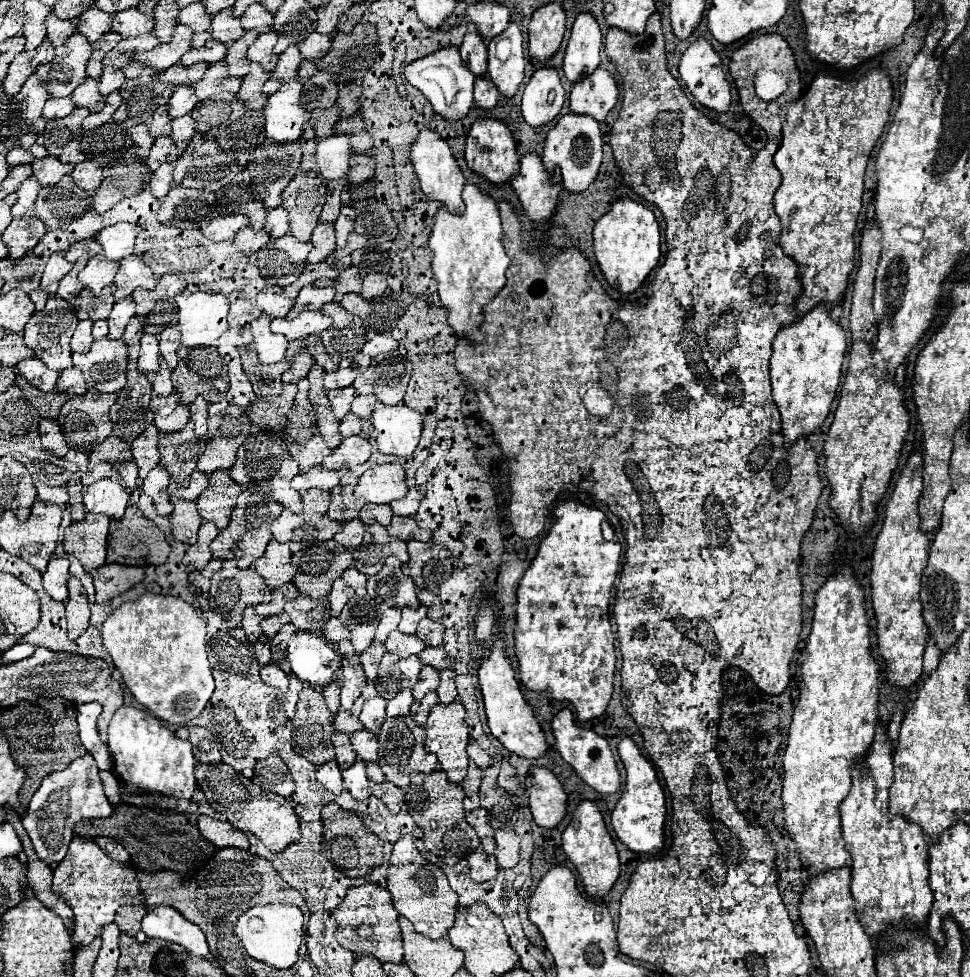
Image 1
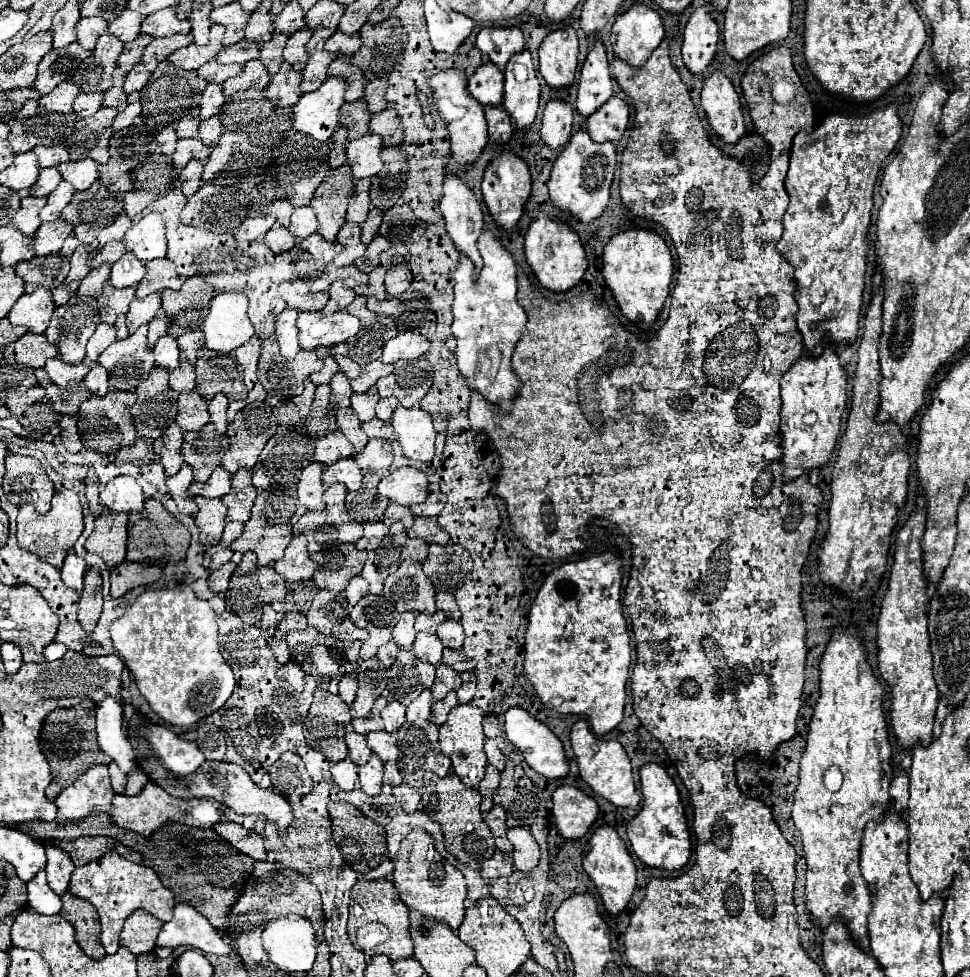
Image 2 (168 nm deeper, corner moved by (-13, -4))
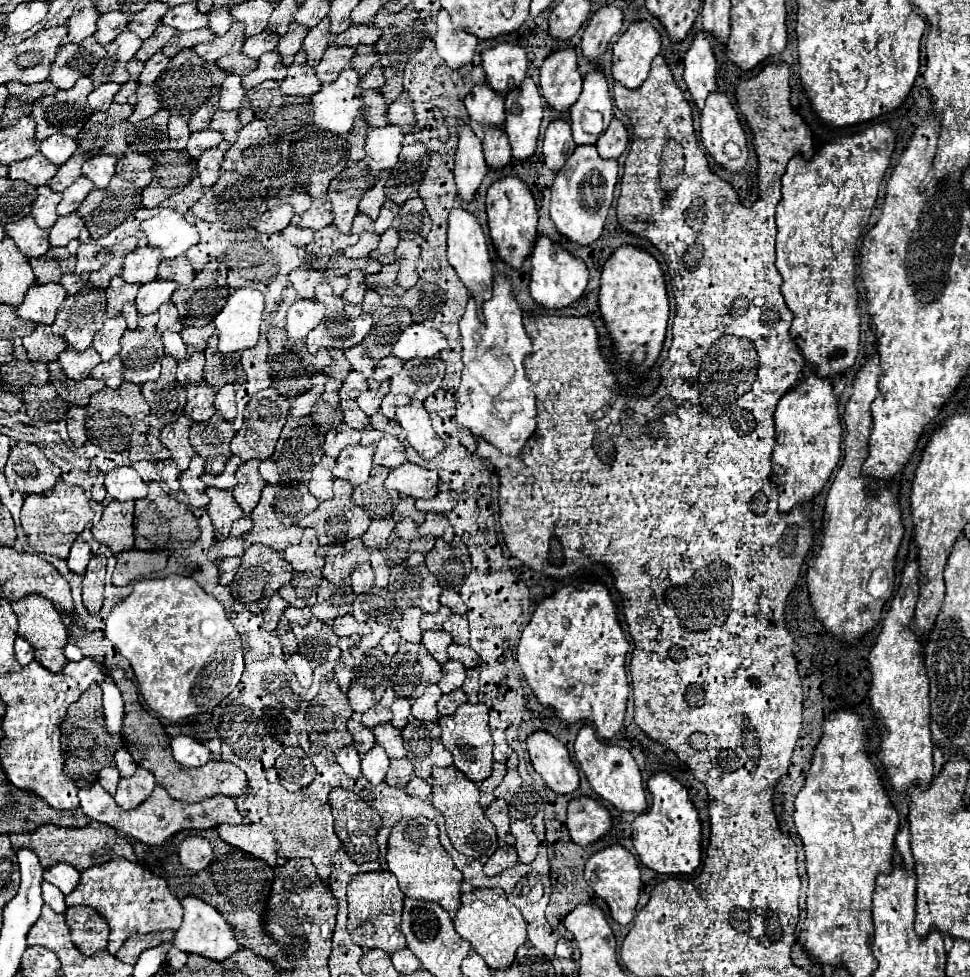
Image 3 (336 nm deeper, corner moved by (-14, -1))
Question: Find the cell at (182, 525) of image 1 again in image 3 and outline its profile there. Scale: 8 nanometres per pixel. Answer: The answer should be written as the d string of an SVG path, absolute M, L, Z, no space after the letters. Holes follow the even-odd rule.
M208 487L208 497L210 497L210 503L208 503L206 511L214 525L214 537L216 537L216 541L224 541L230 533L232 523L242 517L242 511L230 491Z

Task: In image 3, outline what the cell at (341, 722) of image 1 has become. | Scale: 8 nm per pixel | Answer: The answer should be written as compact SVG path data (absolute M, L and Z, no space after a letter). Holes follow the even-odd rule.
M372 707L370 711L366 711L364 715L362 715L362 723L364 725L368 725L370 729L374 729L376 725L380 725L380 723L386 723L386 721L390 721L392 719L392 713L386 709L386 707Z

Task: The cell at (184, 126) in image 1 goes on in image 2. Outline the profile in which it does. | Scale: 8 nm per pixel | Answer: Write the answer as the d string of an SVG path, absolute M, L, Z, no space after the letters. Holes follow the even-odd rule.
M213 116L213 118L209 118L209 120L203 120L201 126L199 126L199 138L201 138L209 148L215 148L215 146L217 146L221 134L223 134L223 124L221 124L221 118L219 118L219 116Z

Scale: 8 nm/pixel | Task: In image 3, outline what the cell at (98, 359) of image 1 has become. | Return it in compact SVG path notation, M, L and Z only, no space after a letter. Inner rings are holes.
M158 313L144 315L134 331L126 331L120 341L120 359L124 363L124 381L146 383L160 375L160 361L164 357L162 339L156 335Z

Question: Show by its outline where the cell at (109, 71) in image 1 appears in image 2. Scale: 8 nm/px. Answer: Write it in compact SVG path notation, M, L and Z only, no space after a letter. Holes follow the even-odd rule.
M137 64L125 78L125 92L141 90L147 84L149 76L151 76L151 72L147 72L147 68L143 64Z

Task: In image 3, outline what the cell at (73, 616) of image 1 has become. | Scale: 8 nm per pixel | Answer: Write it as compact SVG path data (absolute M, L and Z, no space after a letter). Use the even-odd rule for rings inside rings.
M92 555L88 569L84 573L84 583L82 583L82 601L90 615L96 615L102 609L104 575L106 575L104 555Z

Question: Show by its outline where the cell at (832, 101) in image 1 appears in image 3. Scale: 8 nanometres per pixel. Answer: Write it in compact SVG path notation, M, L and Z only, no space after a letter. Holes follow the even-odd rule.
M874 123L866 129L862 129L860 133L854 133L854 135L842 135L842 137L836 137L832 141L828 141L826 145L822 145L812 159L804 159L802 155L794 155L782 175L782 201L780 205L776 207L776 225L778 225L778 235L776 235L776 267L784 279L782 283L782 295L784 295L784 301L788 305L788 309L794 313L794 321L792 321L792 327L790 327L790 337L796 341L798 349L802 351L802 357L806 361L804 365L804 375L820 375L820 377L834 377L836 373L844 373L846 369L850 369L856 361L856 355L858 355L858 345L860 345L860 313L858 313L858 289L856 289L856 243L858 243L858 237L862 235L864 227L868 225L868 219L870 219L870 211L874 207L874 201L878 197L878 187L882 183L882 177L890 165L890 157L892 157L892 151L896 147L896 135L892 131L892 127L888 123ZM844 337L844 347L836 347Z

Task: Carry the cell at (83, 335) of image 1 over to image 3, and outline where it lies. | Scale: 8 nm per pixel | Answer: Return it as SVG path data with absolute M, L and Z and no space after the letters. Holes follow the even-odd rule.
M122 317L108 319L104 327L94 335L92 347L100 353L102 361L110 361L120 351L120 337L126 331L126 321Z

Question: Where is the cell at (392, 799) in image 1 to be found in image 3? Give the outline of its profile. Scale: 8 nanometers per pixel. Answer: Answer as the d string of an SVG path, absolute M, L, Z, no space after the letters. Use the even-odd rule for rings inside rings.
M412 777L410 779L410 783L404 787L406 789L406 793L410 795L410 797L416 797L416 799L420 799L420 801L428 801L428 797L430 797L430 783L428 781L424 781L424 779L418 779L418 777Z

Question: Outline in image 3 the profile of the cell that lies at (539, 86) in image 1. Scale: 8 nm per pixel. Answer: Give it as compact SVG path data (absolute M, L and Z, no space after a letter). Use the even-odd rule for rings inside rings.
M554 119L544 133L542 153L544 153L546 165L552 171L558 171L566 163L566 159L572 155L574 149L576 149L576 143L572 139L570 123L564 119Z

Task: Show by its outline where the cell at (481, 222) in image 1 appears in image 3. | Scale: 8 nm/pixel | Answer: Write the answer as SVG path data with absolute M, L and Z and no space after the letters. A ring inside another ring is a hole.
M496 273L492 299L482 305L476 299L468 299L464 317L460 319L460 335L464 369L458 387L456 421L506 455L520 455L520 449L536 427L536 397L522 365L530 353L530 337L522 323L522 311L512 295L510 277Z

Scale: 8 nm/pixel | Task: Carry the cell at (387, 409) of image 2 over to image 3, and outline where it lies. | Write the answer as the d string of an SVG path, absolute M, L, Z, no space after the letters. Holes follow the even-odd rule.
M388 393L382 400L381 411L390 420L394 419L398 407L410 403L411 399L404 394Z

